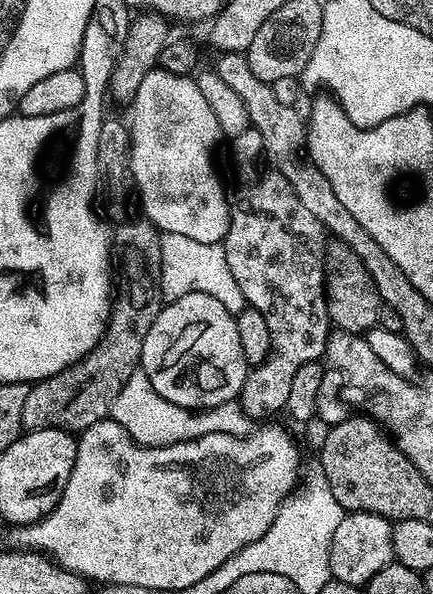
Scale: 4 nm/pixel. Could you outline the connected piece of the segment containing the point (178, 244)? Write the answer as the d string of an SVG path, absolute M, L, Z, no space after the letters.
M163 233L160 237L162 246L162 292L166 302L174 301L184 294L204 293L215 298L232 315L239 315L247 307L242 290L230 273L226 263L226 254L221 243L210 244L195 242L182 234Z

